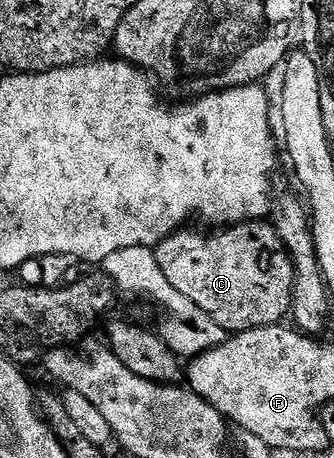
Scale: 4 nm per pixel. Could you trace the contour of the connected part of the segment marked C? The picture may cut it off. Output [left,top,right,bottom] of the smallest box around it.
[155,220,294,334]

